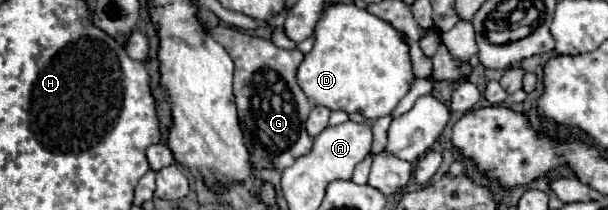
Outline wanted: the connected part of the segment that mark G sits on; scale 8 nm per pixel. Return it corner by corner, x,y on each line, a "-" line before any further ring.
219,25
207,29
207,35
221,43
235,63
233,95
253,167
283,171
295,163
297,157
307,155
313,147
313,139
307,135
305,121
313,103
297,83
297,67
303,61
303,53
299,49
279,49
271,41
249,37
245,31
233,27

